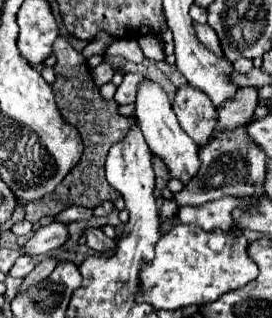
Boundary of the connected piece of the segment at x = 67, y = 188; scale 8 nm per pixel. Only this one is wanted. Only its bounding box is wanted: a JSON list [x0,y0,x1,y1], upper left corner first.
[26,37,134,223]

